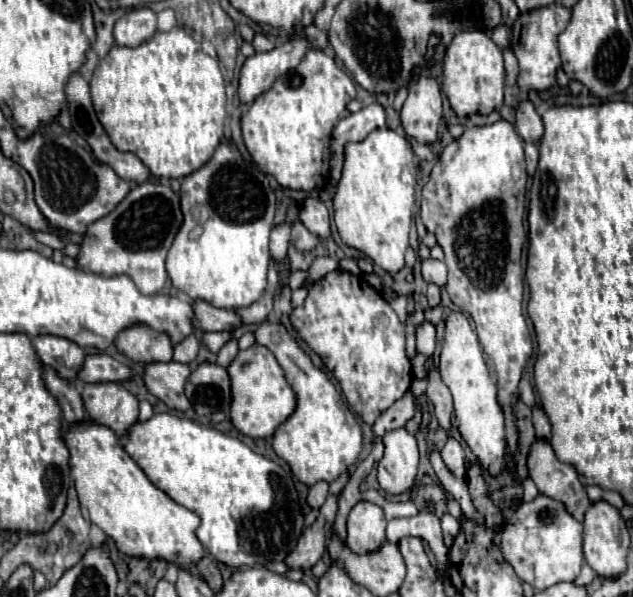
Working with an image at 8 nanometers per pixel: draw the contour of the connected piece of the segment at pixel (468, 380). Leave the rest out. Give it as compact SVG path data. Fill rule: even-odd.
M449 313L445 321L445 337L439 361L439 373L443 383L453 393L455 427L479 459L481 467L491 475L497 475L505 467L505 417L497 405L497 387L487 371L479 341L463 313Z

